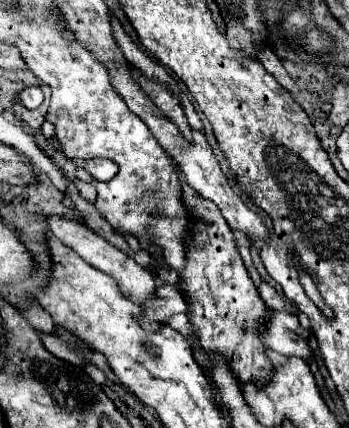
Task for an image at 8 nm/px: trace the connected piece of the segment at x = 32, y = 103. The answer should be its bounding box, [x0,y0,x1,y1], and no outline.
[17,87,43,109]

